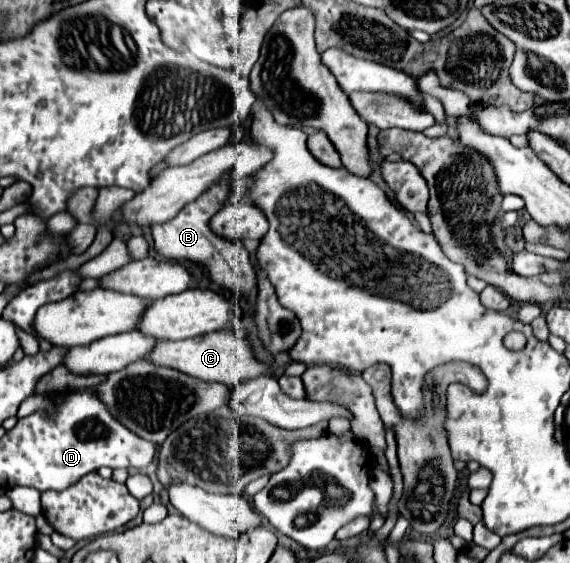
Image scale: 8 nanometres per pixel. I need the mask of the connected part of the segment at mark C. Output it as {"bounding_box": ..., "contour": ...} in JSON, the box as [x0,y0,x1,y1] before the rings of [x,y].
{"bounding_box":[147,330,267,386],"contour":[[[217,330],[217,332],[209,332],[203,336],[185,338],[177,342],[157,342],[157,348],[149,352],[147,362],[161,364],[165,368],[177,368],[187,376],[197,376],[199,380],[205,382],[221,382],[227,386],[249,380],[253,376],[261,376],[267,370],[265,364],[255,360],[249,342],[231,330]]]}

